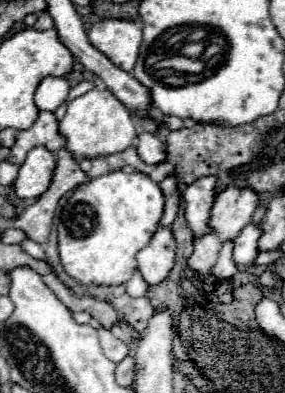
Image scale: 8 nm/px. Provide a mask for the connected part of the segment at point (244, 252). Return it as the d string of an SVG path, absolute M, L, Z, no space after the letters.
M246 225L238 237L234 239L234 263L236 265L250 265L256 255L258 255L258 247L256 247L256 241L260 237L260 227L258 225Z

